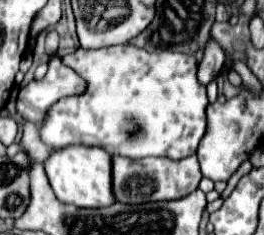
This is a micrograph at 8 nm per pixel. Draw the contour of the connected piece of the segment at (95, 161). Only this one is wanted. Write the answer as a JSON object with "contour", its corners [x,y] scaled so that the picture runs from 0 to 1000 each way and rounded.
{"contour":[[[246,626],[231,643],[201,643],[170,685],[170,736],[231,864],[360,889],[413,881],[443,855],[428,813],[428,677],[375,626]]]}

